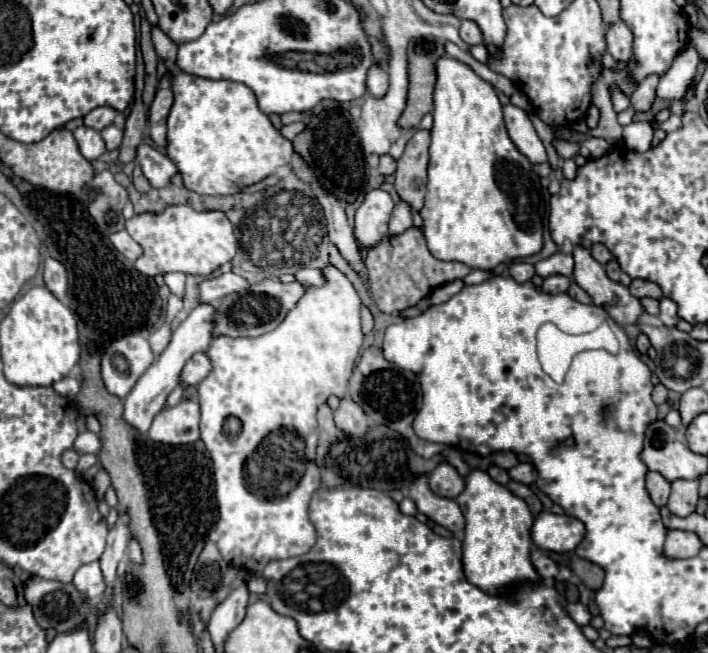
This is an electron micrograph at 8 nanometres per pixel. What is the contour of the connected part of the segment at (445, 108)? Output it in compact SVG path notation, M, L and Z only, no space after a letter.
M443 56L437 60L435 108L429 146L429 182L423 216L423 234L429 252L437 260L463 262L469 268L491 270L501 262L527 258L543 248L543 216L545 204L541 198L539 176L533 174L533 164L511 142L503 124L501 102L495 88L479 78L467 64Z

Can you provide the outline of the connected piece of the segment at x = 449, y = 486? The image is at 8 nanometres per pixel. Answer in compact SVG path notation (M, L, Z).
M441 462L435 470L431 470L429 474L429 486L437 496L445 496L445 498L457 498L461 494L461 490L465 488L465 480L457 474L457 470L447 464Z

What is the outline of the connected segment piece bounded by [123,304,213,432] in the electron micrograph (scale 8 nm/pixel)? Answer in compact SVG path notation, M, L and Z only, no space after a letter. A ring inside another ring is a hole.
M201 304L197 306L181 324L179 328L173 332L171 342L167 344L167 348L161 352L161 356L145 370L145 374L137 380L137 384L133 386L133 390L127 394L125 398L125 412L123 412L123 420L135 428L137 432L147 432L153 418L163 410L167 396L171 394L171 390L179 384L181 378L181 370L185 366L185 362L197 354L209 348L211 342L211 328L213 328L213 308L209 304Z

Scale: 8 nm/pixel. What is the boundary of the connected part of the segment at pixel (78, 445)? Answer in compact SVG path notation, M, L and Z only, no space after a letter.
M85 430L85 432L81 432L81 434L77 436L77 440L75 440L75 444L73 444L73 450L75 450L77 454L97 454L97 452L101 450L101 440L99 440L97 434Z

